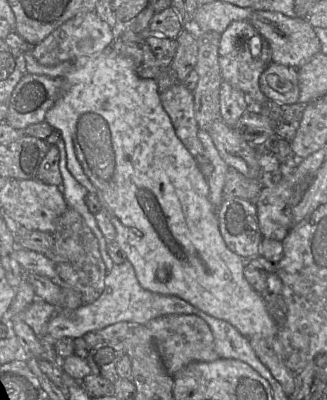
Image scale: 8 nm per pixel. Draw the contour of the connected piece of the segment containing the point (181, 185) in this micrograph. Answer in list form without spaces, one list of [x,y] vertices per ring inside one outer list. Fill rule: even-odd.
[[[110,46],[100,53],[80,57],[72,62],[71,69],[63,77],[61,94],[47,111],[45,121],[61,133],[65,142],[67,168],[70,173],[90,193],[97,194],[116,230],[116,243],[125,253],[127,261],[132,264],[136,278],[143,289],[160,295],[179,297],[210,316],[227,321],[248,339],[254,335],[265,338],[277,337],[280,327],[268,313],[262,294],[256,292],[244,276],[244,268],[248,261],[232,252],[222,238],[217,211],[209,200],[207,179],[201,174],[195,159],[177,137],[171,119],[162,106],[157,80],[139,77],[135,71],[133,60],[120,55]]]

